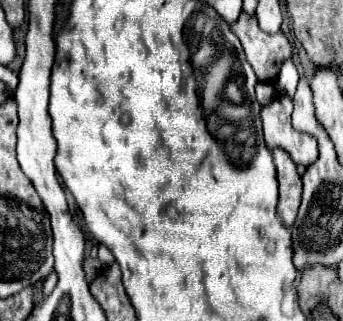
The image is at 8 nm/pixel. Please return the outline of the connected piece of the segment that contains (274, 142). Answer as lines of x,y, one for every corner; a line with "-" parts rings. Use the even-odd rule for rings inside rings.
276,95
274,101
262,107
262,123
264,123
264,139
268,149
282,147
294,163
310,165
318,157
318,143
312,135
296,131
290,123
292,115
292,99
284,95

